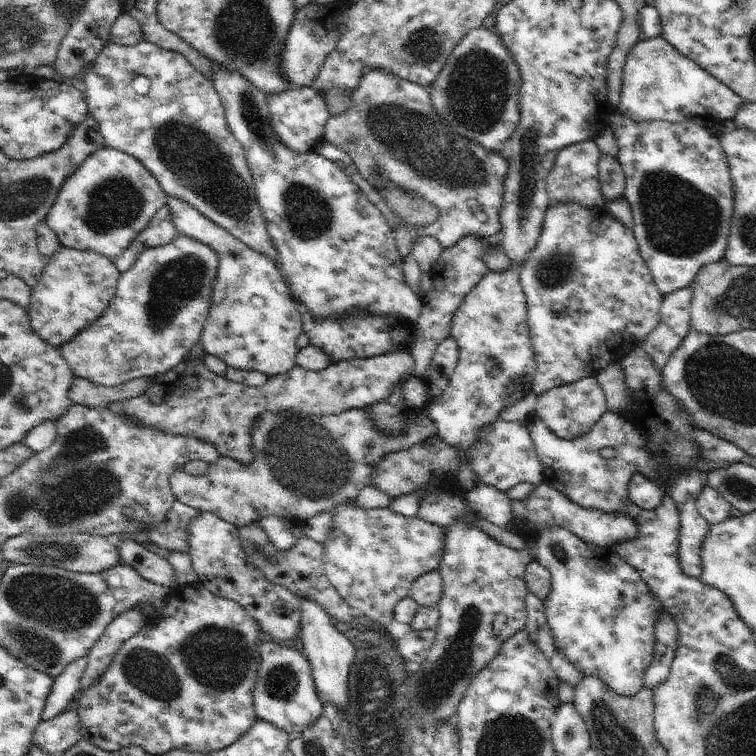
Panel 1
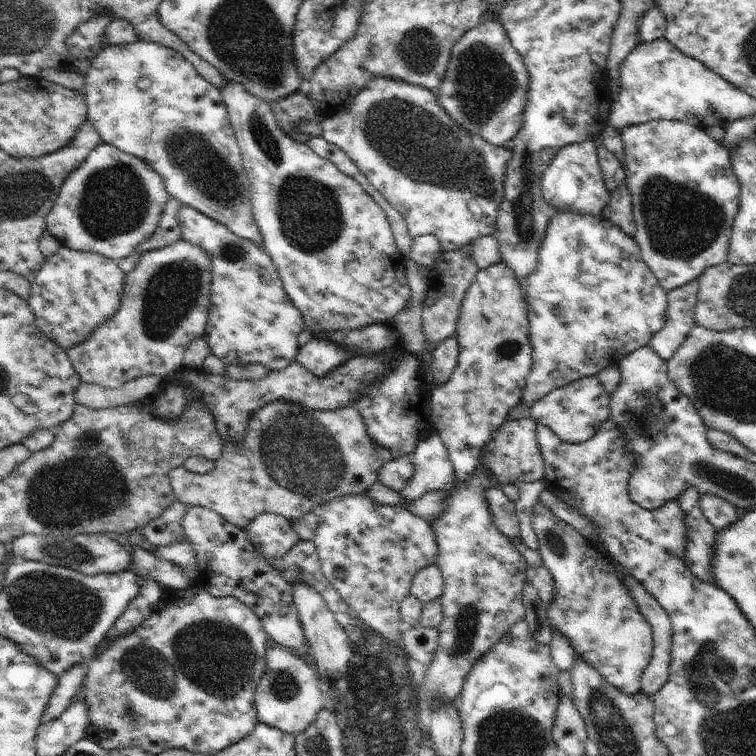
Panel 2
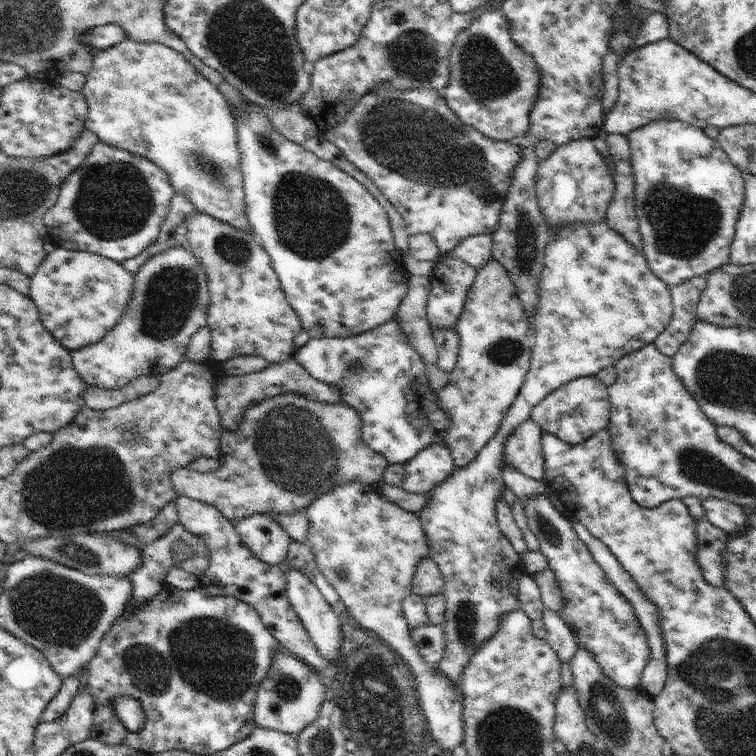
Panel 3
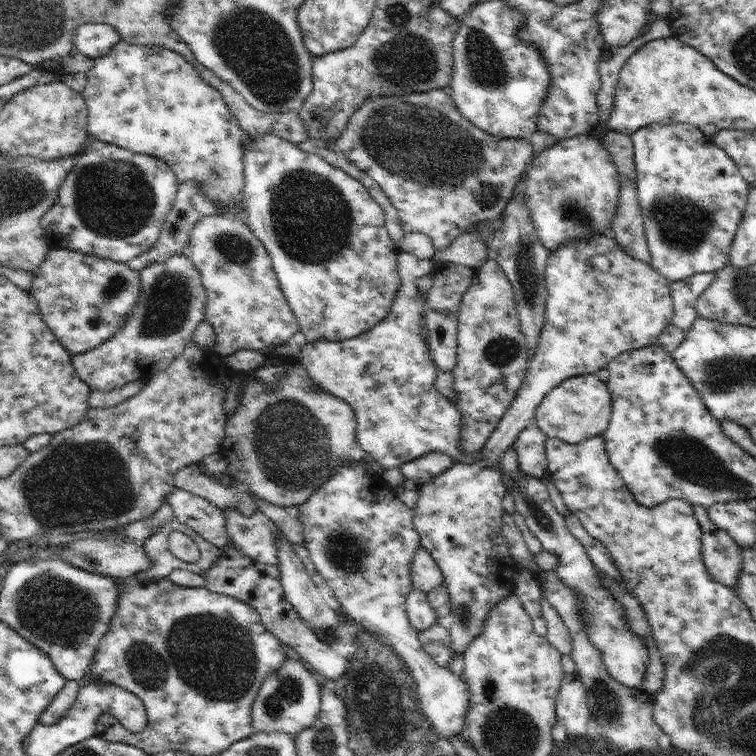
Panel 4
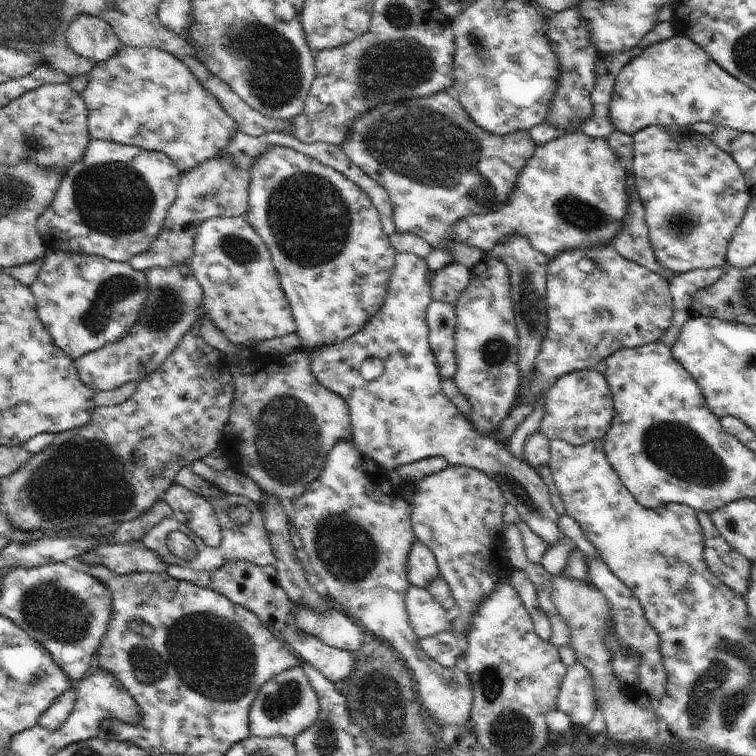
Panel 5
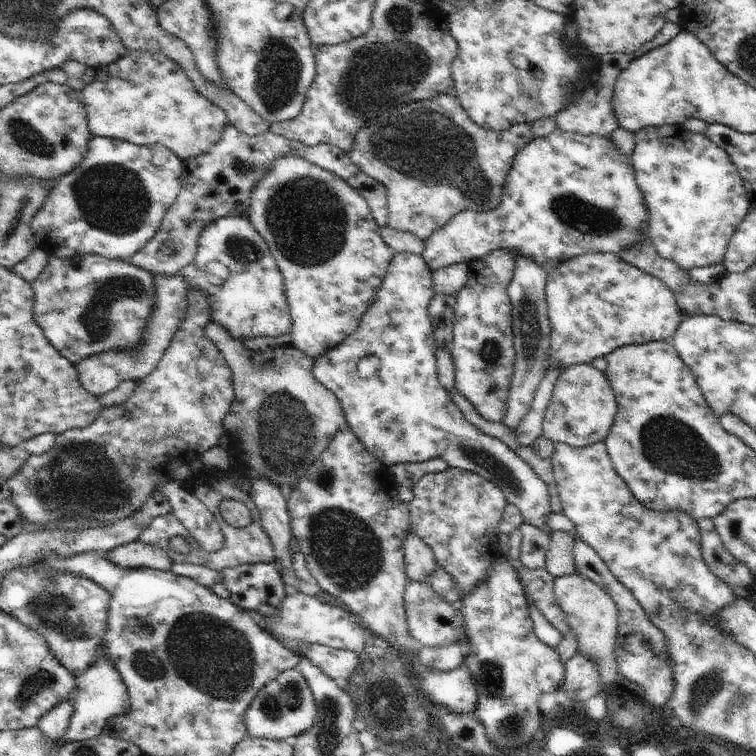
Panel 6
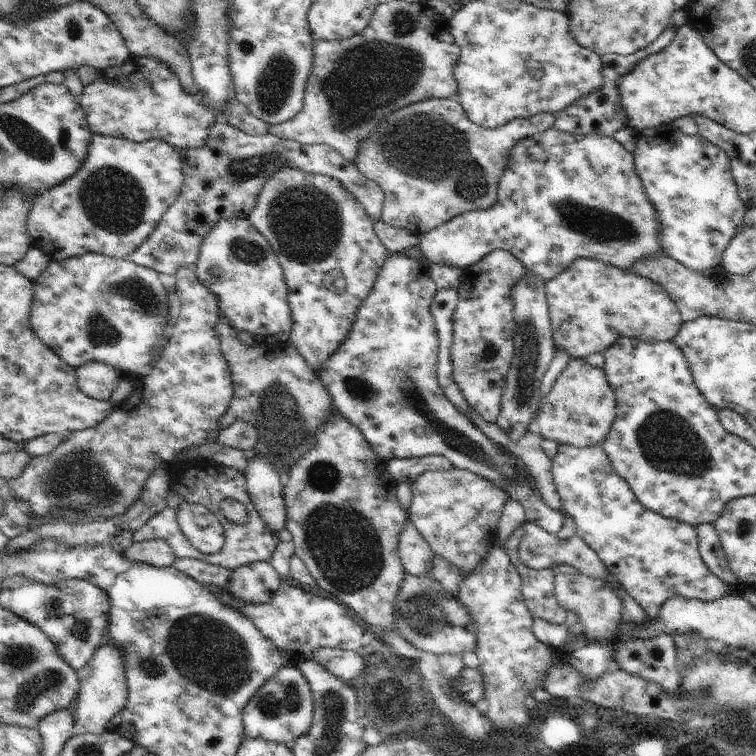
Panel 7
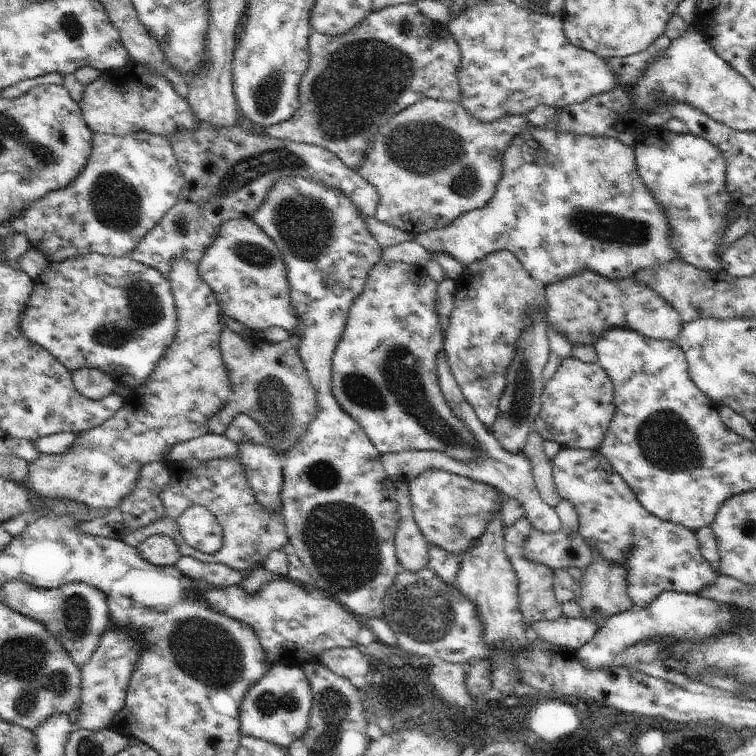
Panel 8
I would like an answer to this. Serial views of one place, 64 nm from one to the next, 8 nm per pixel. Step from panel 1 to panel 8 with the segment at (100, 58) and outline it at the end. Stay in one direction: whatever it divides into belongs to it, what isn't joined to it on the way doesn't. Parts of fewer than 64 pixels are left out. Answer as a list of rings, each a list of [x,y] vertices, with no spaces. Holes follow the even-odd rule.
[[[132,58],[122,68],[101,71],[100,76],[85,86],[79,105],[84,122],[93,133],[105,135],[137,135],[152,133],[168,140],[179,131],[196,131],[198,115],[188,99],[176,92],[164,75],[155,73],[152,67],[136,63]]]

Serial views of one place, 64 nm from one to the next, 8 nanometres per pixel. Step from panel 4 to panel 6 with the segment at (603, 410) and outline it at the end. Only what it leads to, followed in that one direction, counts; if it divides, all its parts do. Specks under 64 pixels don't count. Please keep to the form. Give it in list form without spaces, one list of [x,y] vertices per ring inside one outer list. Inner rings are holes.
[[[572,365],[556,379],[546,407],[542,435],[555,442],[573,447],[586,447],[603,441],[613,425],[618,405],[606,375],[592,365]]]

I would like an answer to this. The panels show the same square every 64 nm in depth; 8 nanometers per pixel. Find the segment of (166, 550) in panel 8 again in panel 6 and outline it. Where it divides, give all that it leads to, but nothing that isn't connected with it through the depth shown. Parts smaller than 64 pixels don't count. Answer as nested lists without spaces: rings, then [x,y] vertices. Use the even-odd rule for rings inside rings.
[[[136,539],[126,546],[118,546],[107,551],[108,560],[120,568],[154,568],[168,571],[173,565],[169,552],[164,552],[158,546],[144,544]]]

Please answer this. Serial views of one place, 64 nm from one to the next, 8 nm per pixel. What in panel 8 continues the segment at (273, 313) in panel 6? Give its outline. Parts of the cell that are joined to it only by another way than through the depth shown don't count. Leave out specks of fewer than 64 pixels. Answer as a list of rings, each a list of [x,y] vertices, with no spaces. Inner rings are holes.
[[[240,217],[222,223],[217,235],[207,246],[199,260],[197,269],[200,278],[208,283],[218,299],[221,312],[226,316],[242,322],[246,328],[254,331],[266,330],[271,326],[284,328],[292,334],[297,325],[297,314],[291,305],[291,290],[287,279],[287,268],[281,252],[274,241],[251,219]]]

